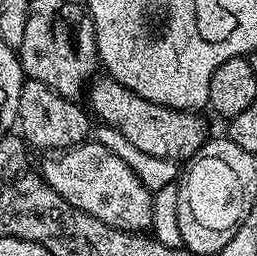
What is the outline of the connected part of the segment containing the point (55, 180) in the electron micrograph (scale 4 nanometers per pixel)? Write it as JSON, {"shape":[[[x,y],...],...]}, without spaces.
{"shape":[[[83,142],[75,148],[54,150],[43,156],[46,156],[40,165],[43,178],[64,202],[76,206],[76,210],[84,210],[84,214],[131,234],[145,233],[146,227],[153,222],[155,197],[140,177],[108,150],[108,146]]]}

